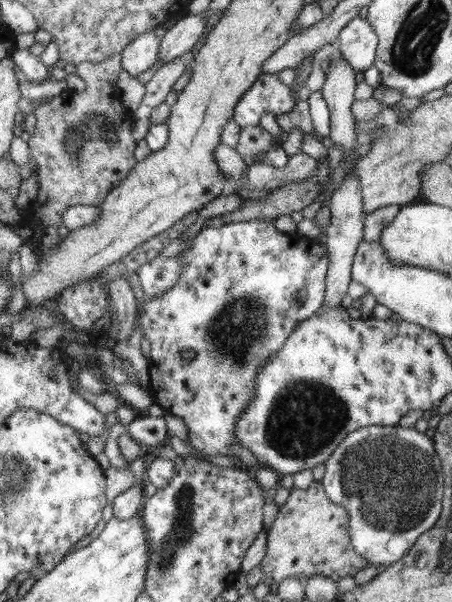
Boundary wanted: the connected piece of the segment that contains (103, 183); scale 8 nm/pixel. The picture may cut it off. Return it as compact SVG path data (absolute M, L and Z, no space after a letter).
M111 55L101 62L85 61L76 66L76 73L86 82L85 90L66 92L60 96L37 105L32 113L35 115L35 128L31 130L32 137L27 141L31 156L35 158L36 172L40 182L37 202L39 216L43 224L37 227L42 230L56 227L63 231L63 213L73 205L98 205L106 198L108 192L120 183L130 170L138 163L133 156L137 141L132 137L132 114L120 101L116 82L120 71L122 55Z

